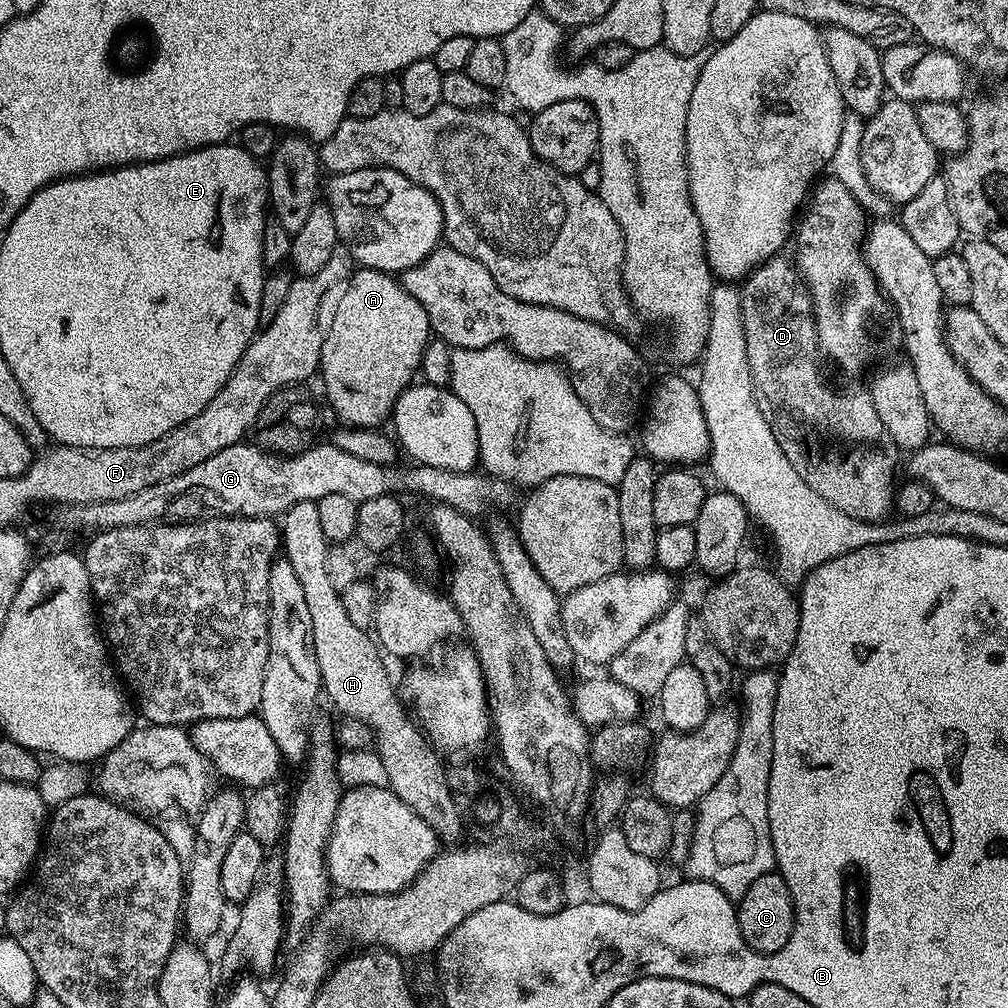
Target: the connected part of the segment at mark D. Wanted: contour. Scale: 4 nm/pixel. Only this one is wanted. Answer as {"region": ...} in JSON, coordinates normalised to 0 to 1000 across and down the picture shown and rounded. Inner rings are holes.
{"region":[[[771,252],[743,270],[737,275],[734,286],[736,323],[740,327],[740,355],[752,407],[756,407],[756,415],[764,419],[764,431],[768,431],[768,438],[772,438],[776,450],[784,454],[784,462],[788,462],[788,466],[792,466],[798,477],[812,486],[819,498],[831,502],[831,506],[843,510],[843,514],[879,517],[886,507],[887,489],[891,483],[891,445],[879,423],[875,423],[871,407],[867,407],[864,388],[828,385],[817,378],[813,370],[814,354],[810,339],[810,316],[806,313],[806,294],[798,285],[789,261],[776,255]]]}

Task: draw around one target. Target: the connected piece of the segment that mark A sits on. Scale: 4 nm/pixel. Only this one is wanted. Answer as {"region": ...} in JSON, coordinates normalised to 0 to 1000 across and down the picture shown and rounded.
{"region":[[[370,266],[350,269],[319,339],[315,366],[336,420],[346,425],[376,426],[377,420],[388,414],[393,396],[414,376],[426,336],[423,308],[392,273]]]}

